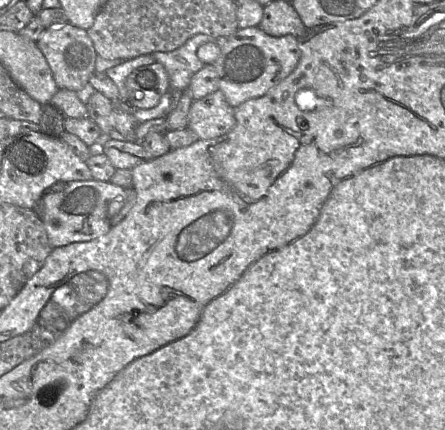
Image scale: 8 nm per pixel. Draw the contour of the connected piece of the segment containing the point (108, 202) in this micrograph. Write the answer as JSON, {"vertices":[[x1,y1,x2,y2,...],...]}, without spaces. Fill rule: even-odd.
{"vertices":[[72,181,64,190,43,195,43,223,52,248,94,240,106,234,127,199,127,189,110,181]]}

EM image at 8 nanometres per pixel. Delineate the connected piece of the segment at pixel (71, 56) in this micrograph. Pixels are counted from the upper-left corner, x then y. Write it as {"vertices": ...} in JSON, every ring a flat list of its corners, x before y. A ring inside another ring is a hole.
{"vertices":[[70,23,46,29,36,42,43,53,58,89,81,90,95,70,97,53,88,32]]}

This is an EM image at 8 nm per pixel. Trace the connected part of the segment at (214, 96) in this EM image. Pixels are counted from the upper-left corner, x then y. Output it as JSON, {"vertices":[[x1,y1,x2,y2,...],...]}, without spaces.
{"vertices":[[220,89,201,99,193,100,188,114,187,128,199,139,222,136,234,125,234,108,227,102]]}

